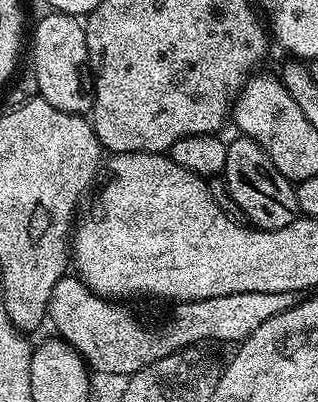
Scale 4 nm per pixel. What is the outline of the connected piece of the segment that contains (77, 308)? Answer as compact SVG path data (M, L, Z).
M67 276L62 278L56 284L56 288L52 288L52 296L50 297L50 312L48 315L49 325L54 325L58 330L70 330L68 335L68 341L79 354L82 355L83 359L87 362L87 365L93 370L99 370L102 374L122 374L121 376L129 376L140 372L140 368L148 368L148 364L152 364L156 360L160 360L164 356L169 354L175 354L177 350L184 350L187 348L197 347L199 344L206 344L202 342L210 342L213 338L227 338L228 341L234 342L233 344L241 343L242 339L253 332L256 328L260 328L260 324L264 324L264 320L272 320L272 316L280 316L280 312L288 312L288 308L292 308L300 300L298 294L289 294L288 292L240 292L239 294L229 294L228 296L212 296L211 298L205 298L204 300L192 300L191 302L180 302L173 307L174 315L171 316L167 322L162 322L159 326L145 326L138 318L133 318L128 311L125 310L125 305L119 304L114 300L107 300L89 290L86 287L86 283L77 276Z

